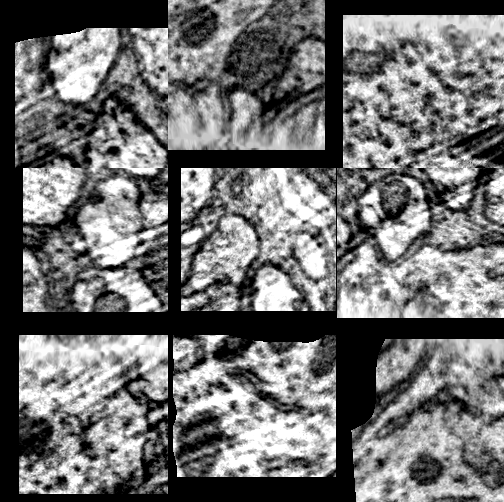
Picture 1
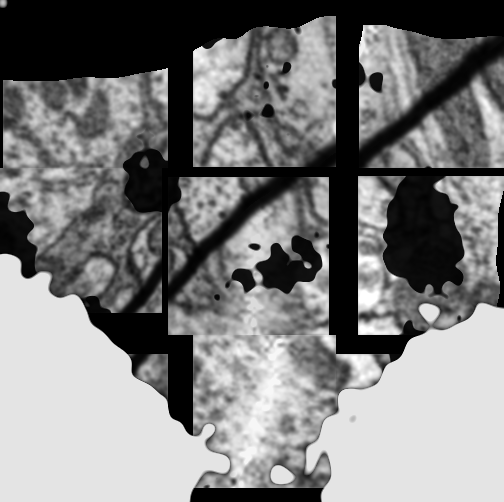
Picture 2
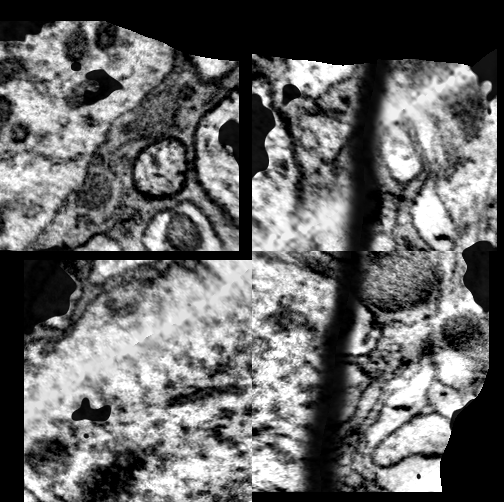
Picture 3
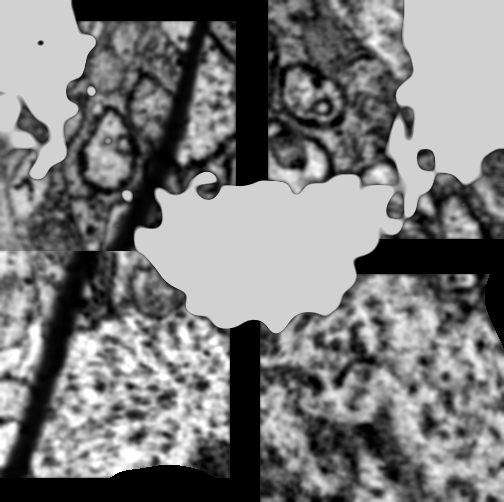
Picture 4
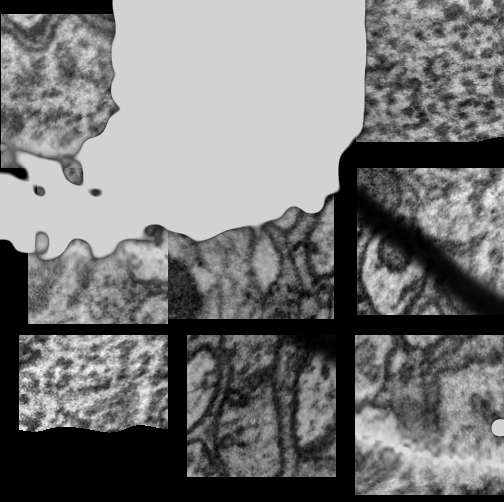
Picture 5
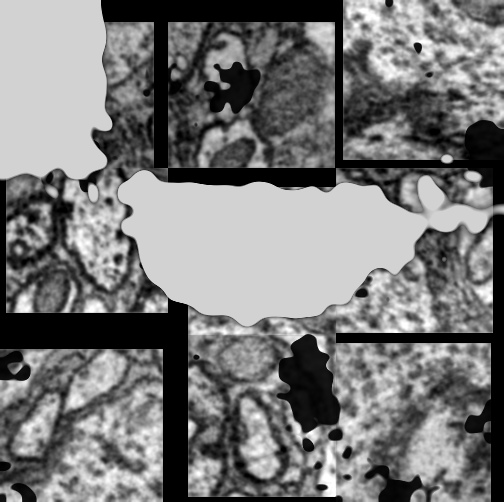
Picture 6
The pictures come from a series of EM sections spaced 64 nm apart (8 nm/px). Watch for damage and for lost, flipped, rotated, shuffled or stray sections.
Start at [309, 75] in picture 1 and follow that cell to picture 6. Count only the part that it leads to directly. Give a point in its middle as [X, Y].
[108, 369]

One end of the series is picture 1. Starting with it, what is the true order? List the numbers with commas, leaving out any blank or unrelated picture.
1, 2, 5, 3, 4, 6

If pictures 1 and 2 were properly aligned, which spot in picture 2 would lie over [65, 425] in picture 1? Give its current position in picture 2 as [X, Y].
[284, 457]

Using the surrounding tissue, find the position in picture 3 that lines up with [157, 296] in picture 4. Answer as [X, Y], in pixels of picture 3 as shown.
[303, 330]

